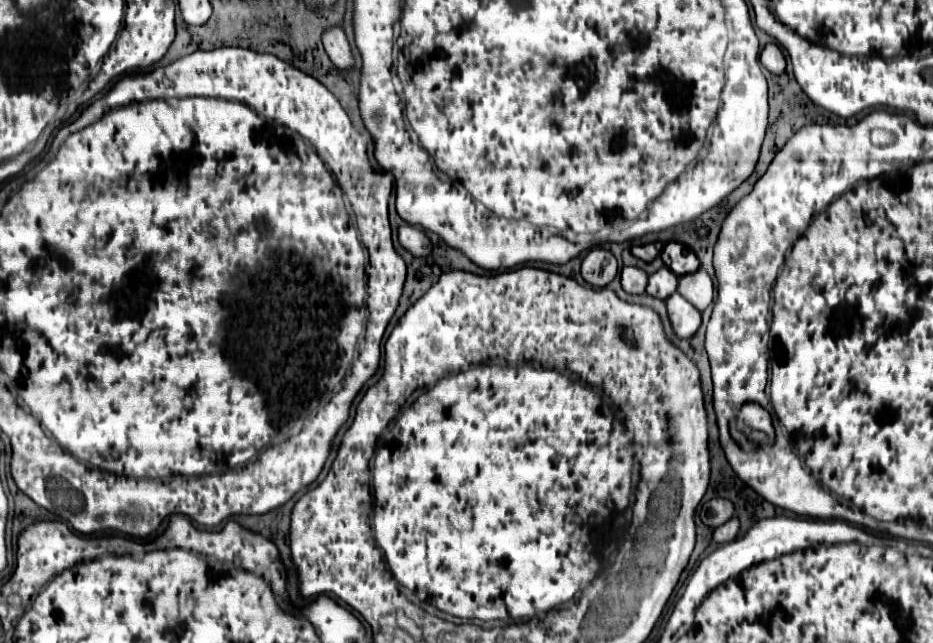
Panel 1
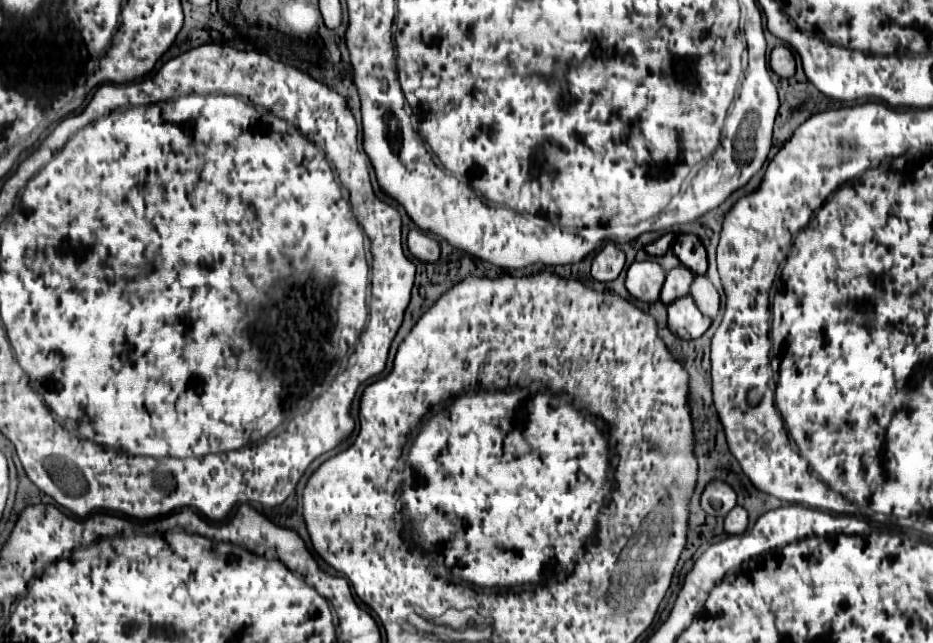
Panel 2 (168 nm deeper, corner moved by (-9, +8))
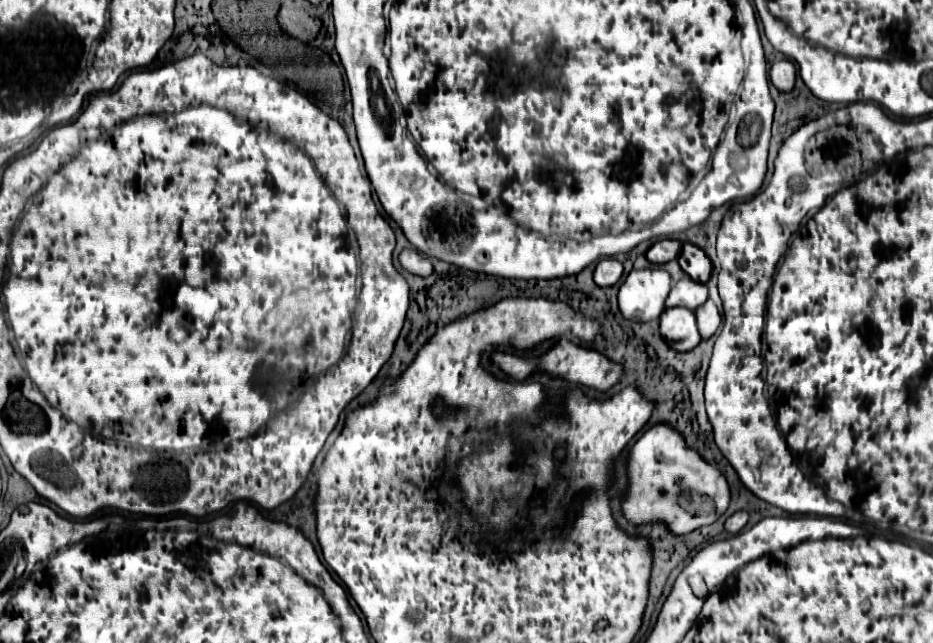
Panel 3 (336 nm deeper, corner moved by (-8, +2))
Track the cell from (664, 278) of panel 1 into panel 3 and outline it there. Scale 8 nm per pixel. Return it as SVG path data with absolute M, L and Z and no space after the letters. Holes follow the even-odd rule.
M684 276L680 282L676 282L670 290L670 296L666 300L666 306L682 306L688 310L696 310L708 300L708 286L702 282L692 282L692 278Z

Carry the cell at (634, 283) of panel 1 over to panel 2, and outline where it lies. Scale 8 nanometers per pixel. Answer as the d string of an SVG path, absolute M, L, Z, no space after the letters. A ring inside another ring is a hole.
M633 262L627 270L625 286L631 296L643 302L655 302L659 298L661 284L665 280L665 272L657 262Z

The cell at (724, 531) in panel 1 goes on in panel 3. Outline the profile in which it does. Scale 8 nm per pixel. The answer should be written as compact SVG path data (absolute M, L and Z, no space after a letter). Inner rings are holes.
M736 512L726 520L726 530L730 534L738 534L746 526L746 522L748 522L748 512Z

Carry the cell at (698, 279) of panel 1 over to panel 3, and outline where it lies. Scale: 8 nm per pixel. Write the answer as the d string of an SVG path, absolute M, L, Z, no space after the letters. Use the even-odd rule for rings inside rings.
M708 300L706 306L700 306L700 310L696 310L696 318L698 318L698 330L702 340L708 340L710 336L714 336L714 332L720 326L720 312L712 300Z

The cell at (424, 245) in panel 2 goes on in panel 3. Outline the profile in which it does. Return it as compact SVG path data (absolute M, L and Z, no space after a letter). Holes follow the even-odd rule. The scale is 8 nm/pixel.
M402 250L400 256L400 266L404 270L408 270L410 274L416 274L416 276L430 276L432 274L432 262L420 254L418 250Z

